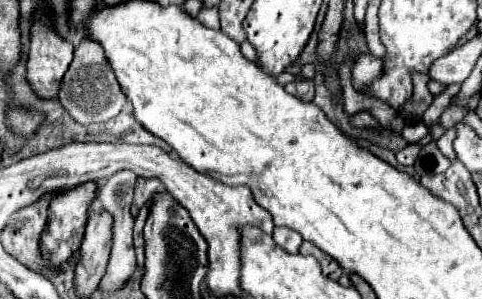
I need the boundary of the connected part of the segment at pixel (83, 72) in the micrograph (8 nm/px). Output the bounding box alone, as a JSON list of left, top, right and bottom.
[59,37,127,125]

